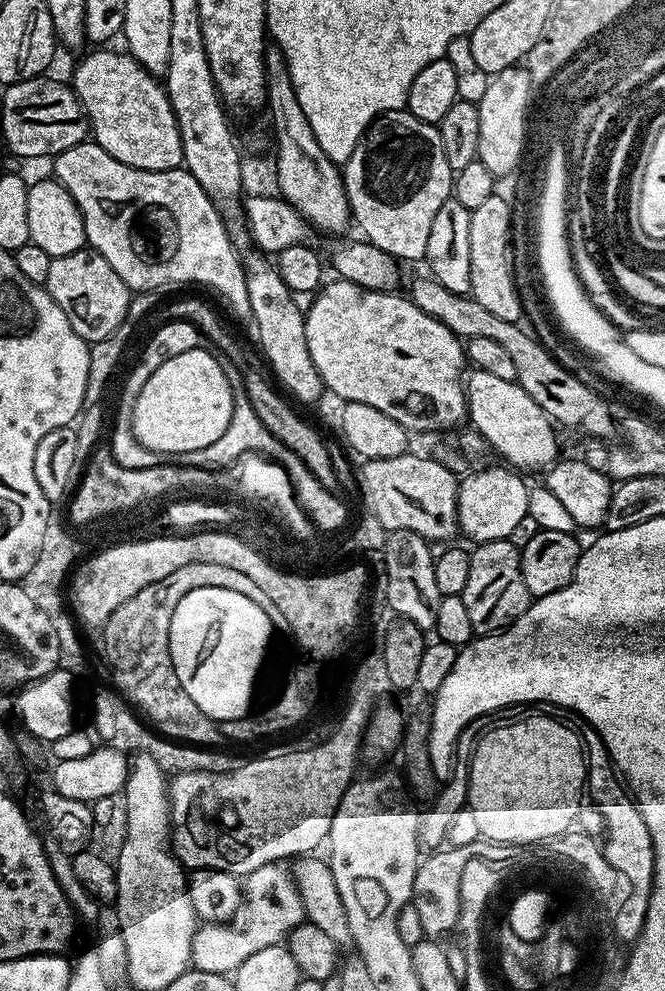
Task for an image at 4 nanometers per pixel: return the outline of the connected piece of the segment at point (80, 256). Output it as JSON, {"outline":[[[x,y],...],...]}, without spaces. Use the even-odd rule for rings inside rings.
{"outline":[[[91,246],[79,248],[74,254],[52,257],[50,278],[46,287],[54,298],[54,302],[58,302],[58,306],[62,306],[62,314],[66,314],[66,318],[70,318],[70,326],[74,330],[74,334],[87,340],[89,345],[98,343],[114,334],[116,328],[128,319],[128,307],[133,293],[126,286],[126,282],[122,282],[122,278],[118,278],[118,274],[114,274],[114,266],[110,266],[110,262],[106,262],[106,258],[102,258],[102,254],[98,254]]]}

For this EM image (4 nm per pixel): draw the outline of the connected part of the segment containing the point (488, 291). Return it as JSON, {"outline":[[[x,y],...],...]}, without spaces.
{"outline":[[[494,194],[482,206],[471,209],[470,218],[470,295],[505,322],[517,322],[522,316],[512,273],[512,209],[511,203]]]}

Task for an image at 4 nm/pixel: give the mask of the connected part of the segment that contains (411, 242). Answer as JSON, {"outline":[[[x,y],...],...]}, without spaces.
{"outline":[[[407,110],[386,112],[383,116],[376,117],[372,125],[364,131],[364,136],[360,143],[354,146],[354,154],[350,154],[350,158],[343,164],[342,175],[344,177],[344,189],[348,195],[350,216],[354,221],[355,227],[357,224],[364,231],[361,232],[363,239],[374,246],[378,246],[378,250],[386,250],[386,254],[396,257],[397,261],[423,261],[426,254],[426,242],[430,239],[430,225],[434,223],[434,217],[437,216],[439,208],[442,207],[442,202],[449,200],[454,192],[454,173],[450,170],[450,162],[446,162],[446,150],[442,150],[442,134],[439,127],[414,118],[414,114],[410,114]]]}

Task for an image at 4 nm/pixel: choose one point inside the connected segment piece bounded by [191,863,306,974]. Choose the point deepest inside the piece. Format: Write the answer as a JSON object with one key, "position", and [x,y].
{"position":[271,908]}

